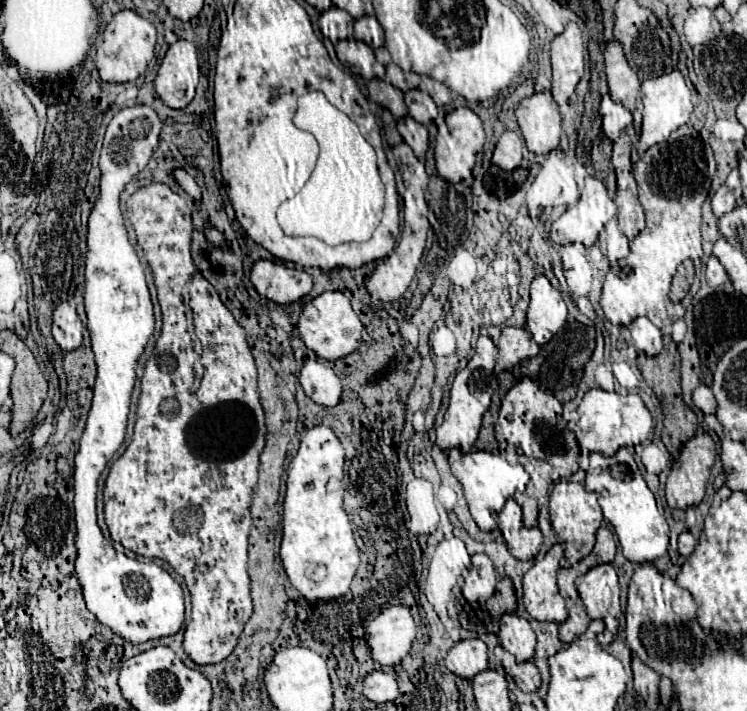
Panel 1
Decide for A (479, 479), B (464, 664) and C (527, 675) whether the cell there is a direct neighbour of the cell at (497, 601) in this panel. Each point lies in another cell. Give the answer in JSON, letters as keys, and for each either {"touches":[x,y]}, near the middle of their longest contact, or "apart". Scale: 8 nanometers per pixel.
{"A":"apart","B":"apart","C":"apart"}

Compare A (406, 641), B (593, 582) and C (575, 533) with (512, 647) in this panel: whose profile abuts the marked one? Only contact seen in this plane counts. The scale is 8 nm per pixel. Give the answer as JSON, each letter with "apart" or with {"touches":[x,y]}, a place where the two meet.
{"A":"apart","B":"apart","C":"apart"}

